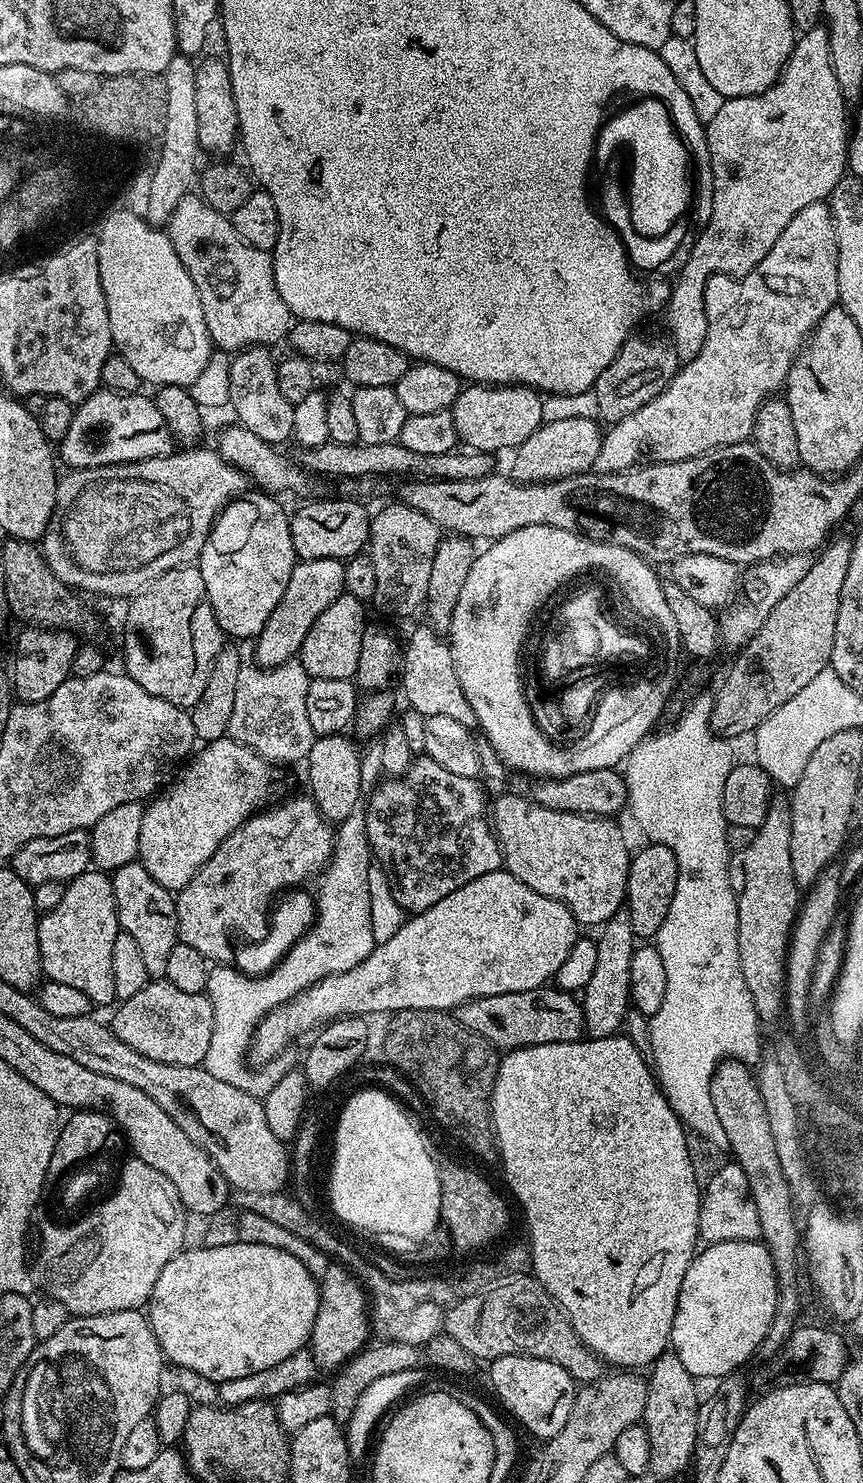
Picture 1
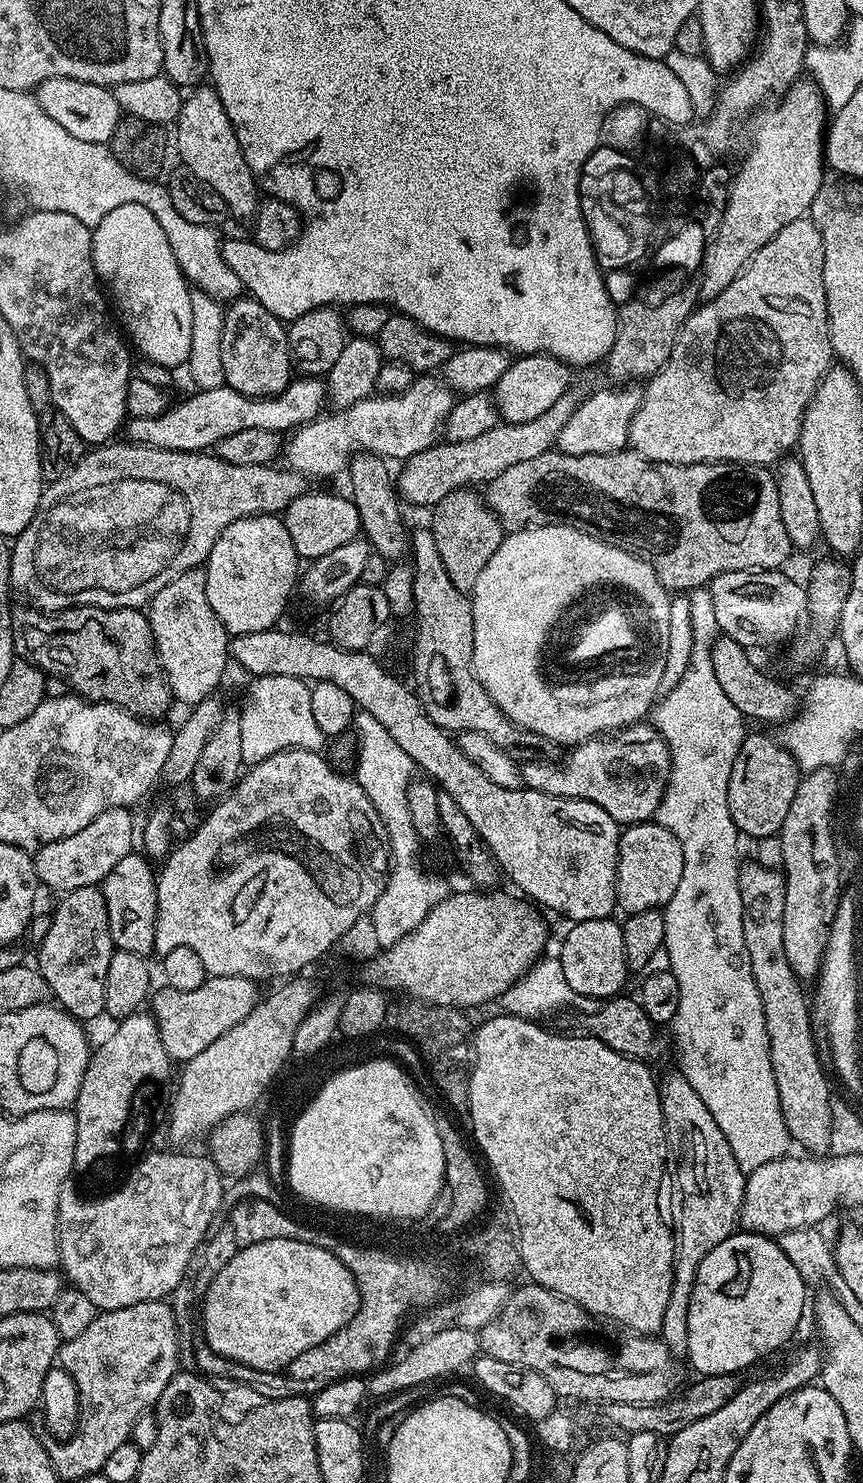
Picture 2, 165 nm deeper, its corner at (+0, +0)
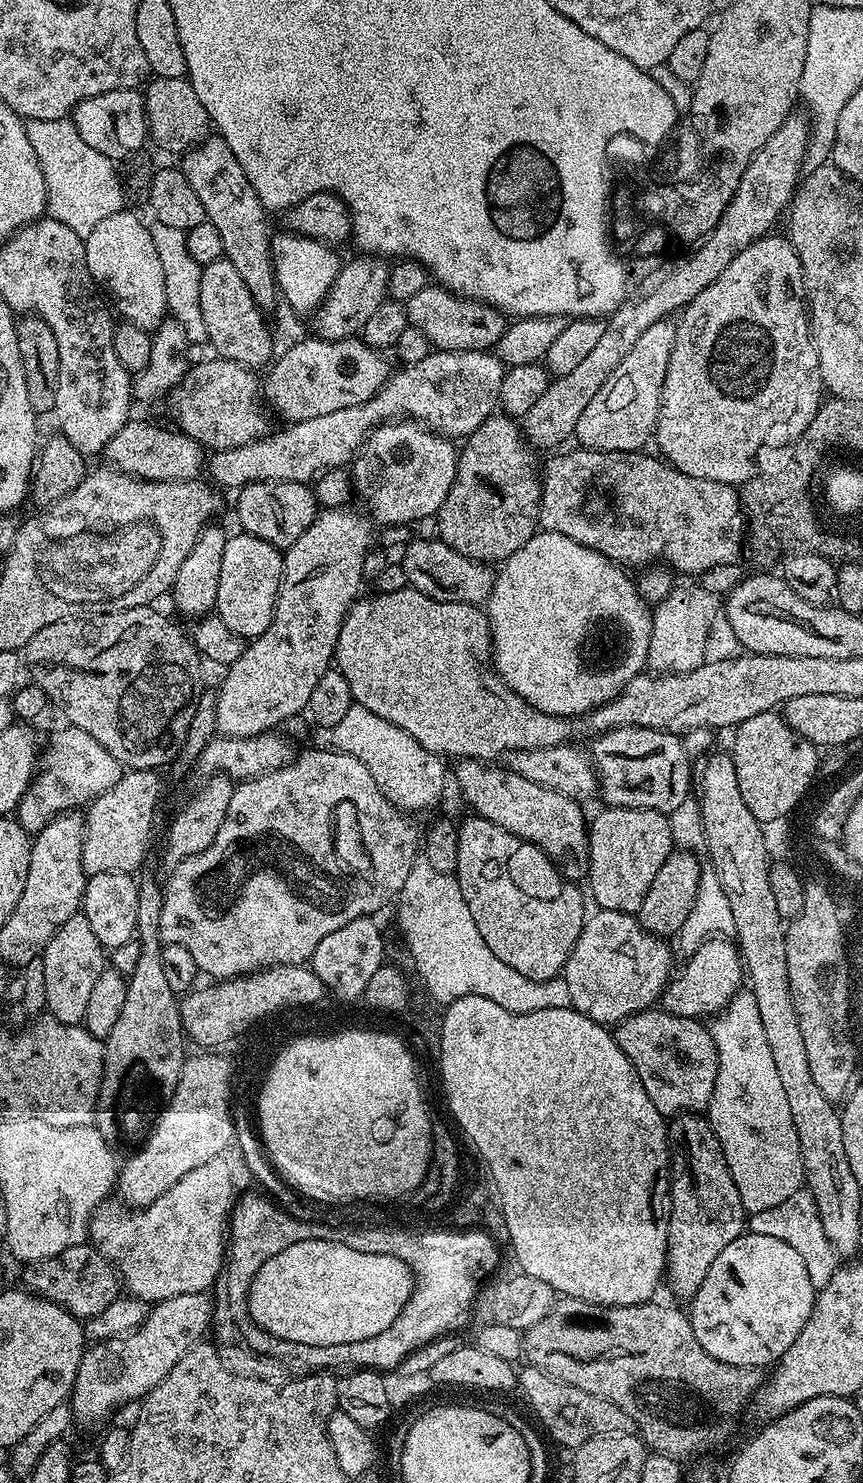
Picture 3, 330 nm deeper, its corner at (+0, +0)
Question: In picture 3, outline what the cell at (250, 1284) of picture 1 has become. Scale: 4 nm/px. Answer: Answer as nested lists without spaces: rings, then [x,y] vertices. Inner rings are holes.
[[[303,1240],[286,1246],[256,1272],[248,1287],[248,1314],[255,1327],[308,1346],[338,1346],[382,1334],[412,1296],[408,1264],[390,1254],[350,1250],[336,1240]]]

